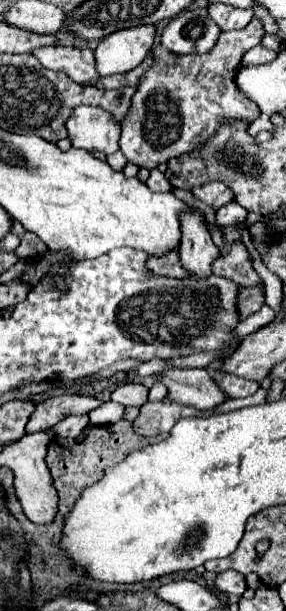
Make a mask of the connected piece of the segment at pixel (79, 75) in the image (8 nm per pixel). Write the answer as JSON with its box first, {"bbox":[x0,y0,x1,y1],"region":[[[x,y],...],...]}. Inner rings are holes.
{"bbox":[34,47,102,85],"region":[[[40,47],[34,51],[34,57],[48,69],[68,73],[68,77],[80,85],[102,79],[96,71],[94,51],[88,47]]]}

